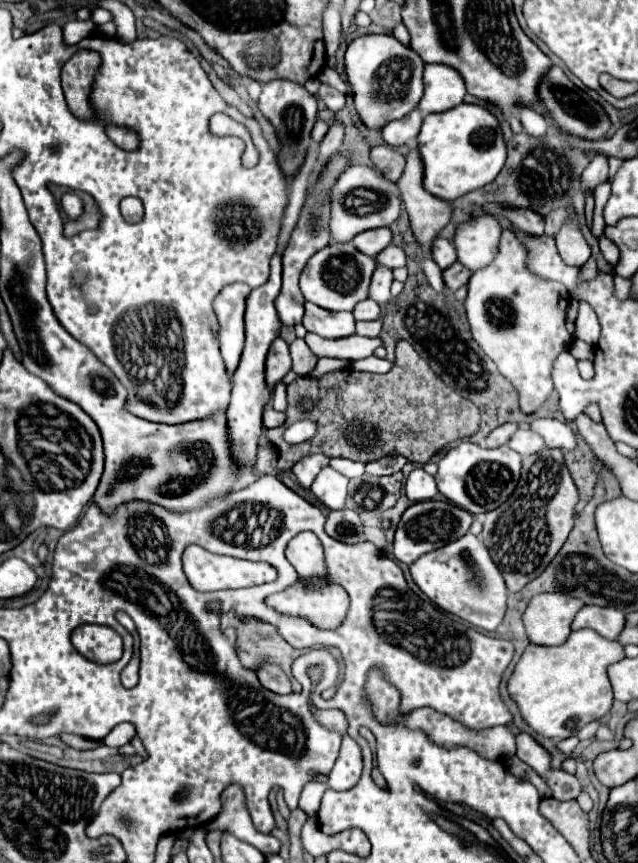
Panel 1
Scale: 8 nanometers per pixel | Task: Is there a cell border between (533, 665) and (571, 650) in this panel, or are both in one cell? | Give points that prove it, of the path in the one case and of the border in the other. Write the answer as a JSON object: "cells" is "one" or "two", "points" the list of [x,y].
{"cells":"one","points":[[552,659]]}

